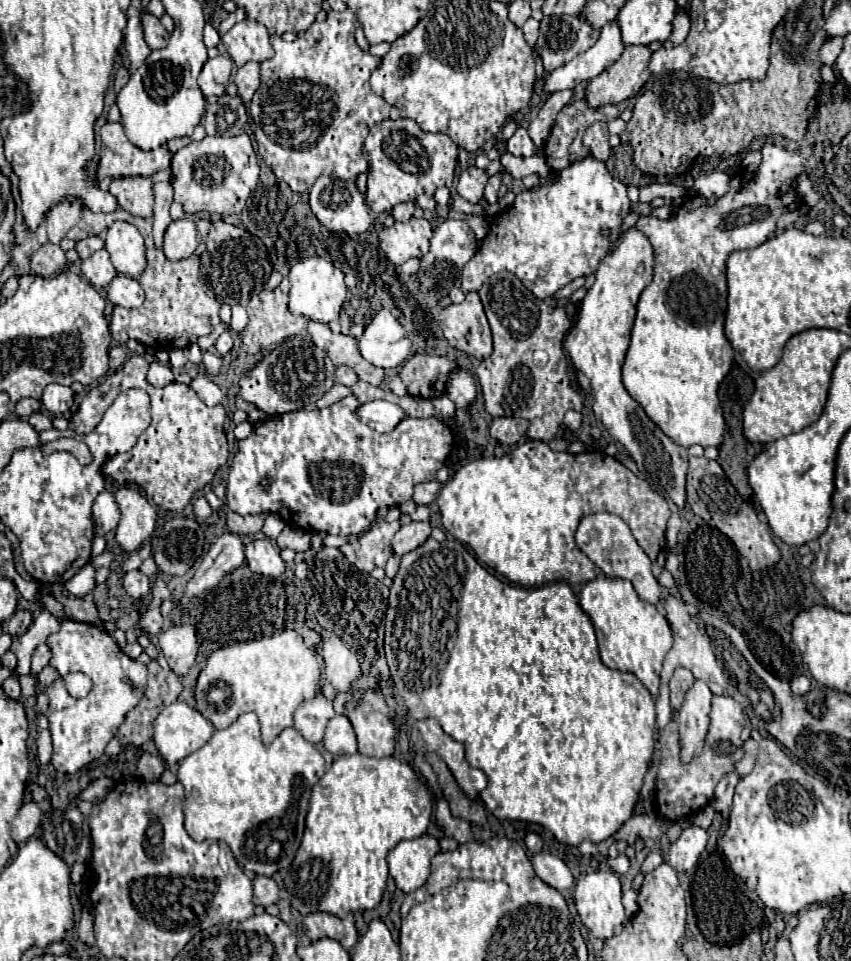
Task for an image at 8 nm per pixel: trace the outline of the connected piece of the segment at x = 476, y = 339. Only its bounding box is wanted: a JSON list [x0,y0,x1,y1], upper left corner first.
[440,293,490,359]

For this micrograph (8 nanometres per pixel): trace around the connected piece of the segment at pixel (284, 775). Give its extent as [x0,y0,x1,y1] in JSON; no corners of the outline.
[178,713,324,871]

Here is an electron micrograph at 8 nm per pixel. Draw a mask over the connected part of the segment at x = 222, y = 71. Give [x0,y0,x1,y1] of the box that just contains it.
[198,55,232,97]

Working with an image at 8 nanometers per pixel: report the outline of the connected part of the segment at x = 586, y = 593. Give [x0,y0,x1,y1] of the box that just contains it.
[580,577,672,697]

